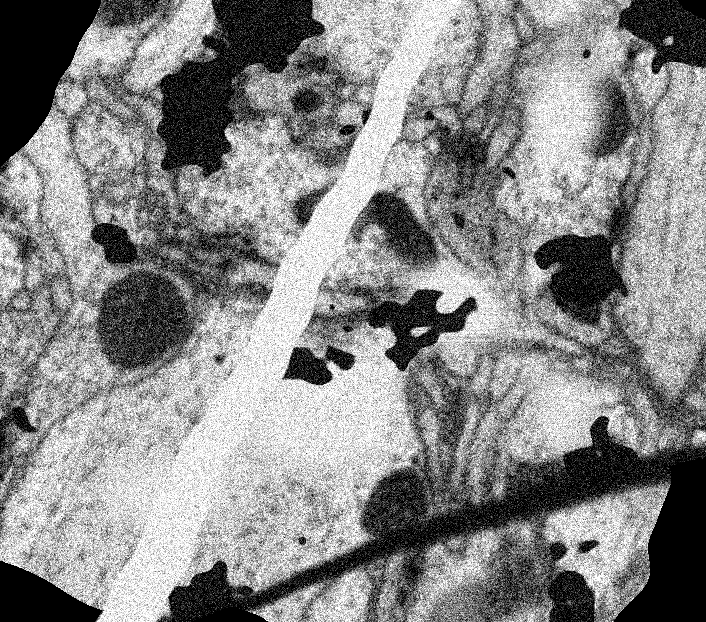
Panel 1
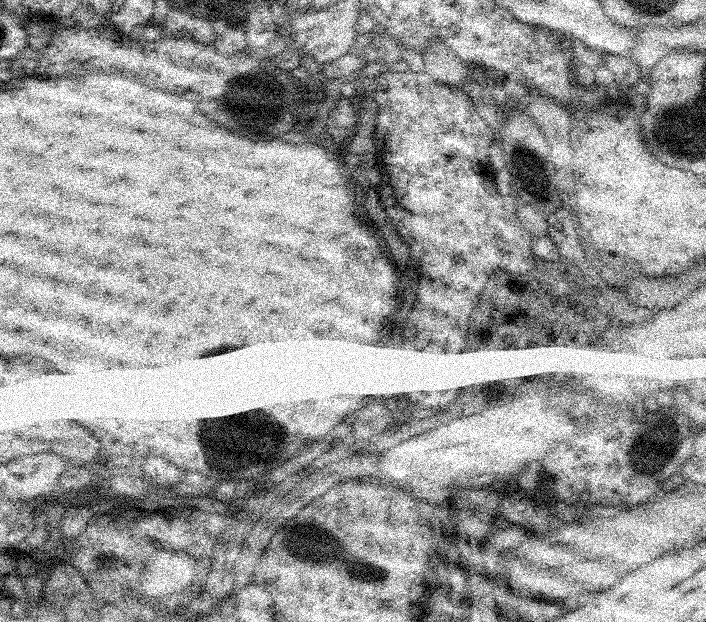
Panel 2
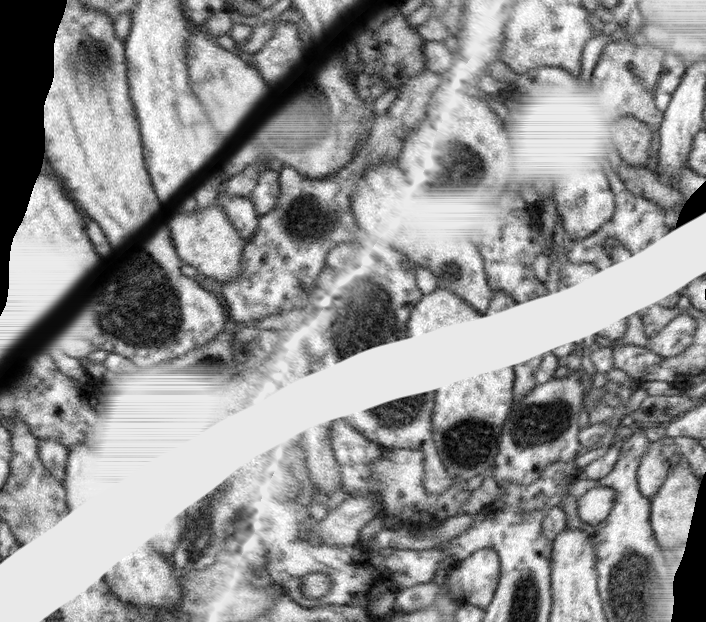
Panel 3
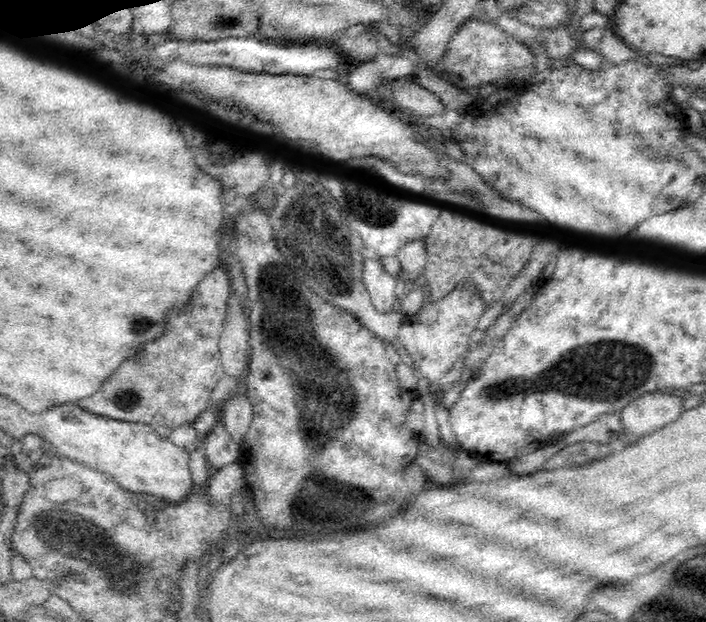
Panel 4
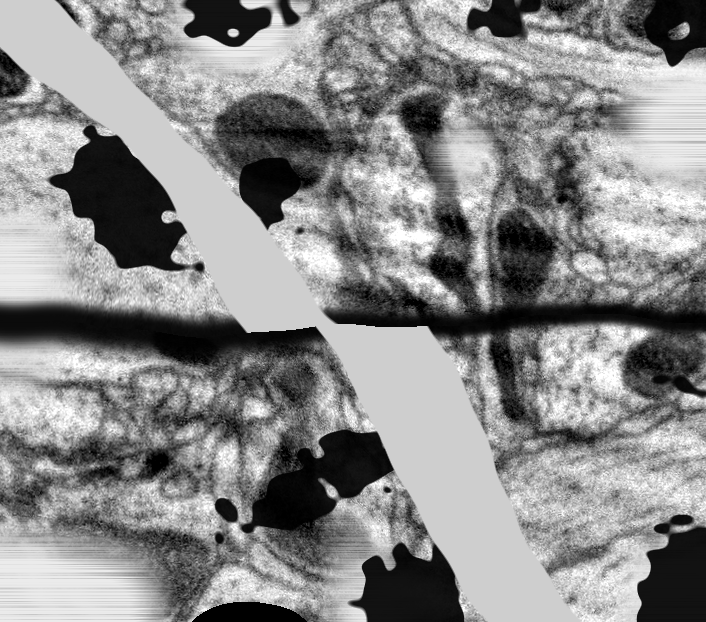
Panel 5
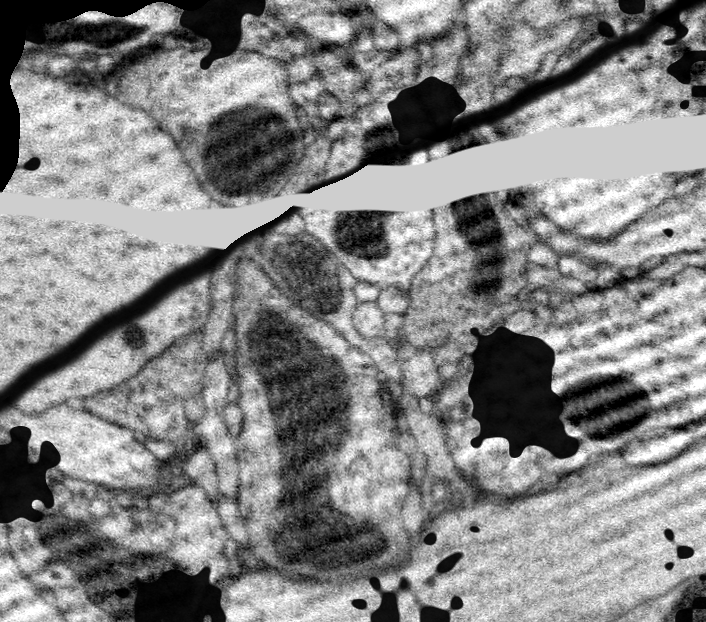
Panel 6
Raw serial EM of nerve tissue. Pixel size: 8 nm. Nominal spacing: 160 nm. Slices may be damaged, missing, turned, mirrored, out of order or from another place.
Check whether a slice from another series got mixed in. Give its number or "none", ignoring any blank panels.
3

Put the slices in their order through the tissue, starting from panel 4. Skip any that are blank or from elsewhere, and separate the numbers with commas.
4, 6, 5, 1, 2

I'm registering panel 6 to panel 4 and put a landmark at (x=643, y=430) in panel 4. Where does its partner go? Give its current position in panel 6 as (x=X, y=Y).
(x=632, y=461)

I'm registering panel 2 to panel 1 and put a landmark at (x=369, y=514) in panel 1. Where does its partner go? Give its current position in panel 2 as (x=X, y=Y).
(x=196, y=351)

